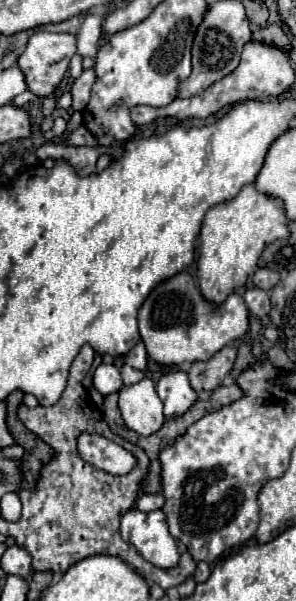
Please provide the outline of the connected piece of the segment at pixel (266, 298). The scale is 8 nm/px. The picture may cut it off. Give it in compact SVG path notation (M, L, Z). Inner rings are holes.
M258 287L248 289L244 295L244 301L246 301L246 305L254 317L264 319L270 311L270 295L264 289L258 289Z

